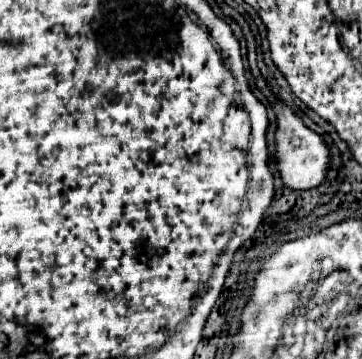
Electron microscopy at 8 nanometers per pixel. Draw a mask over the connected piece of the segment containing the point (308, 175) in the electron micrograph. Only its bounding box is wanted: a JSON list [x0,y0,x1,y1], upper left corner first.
[275,108,329,190]

